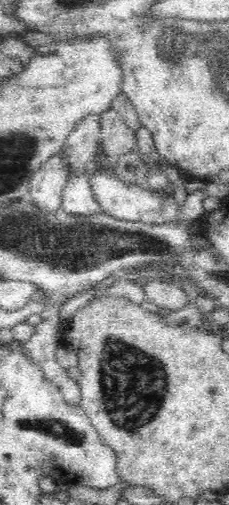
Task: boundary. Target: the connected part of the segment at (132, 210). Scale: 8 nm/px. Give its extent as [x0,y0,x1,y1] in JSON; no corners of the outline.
[88,168,172,221]

